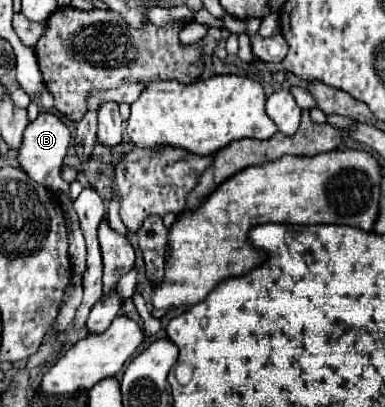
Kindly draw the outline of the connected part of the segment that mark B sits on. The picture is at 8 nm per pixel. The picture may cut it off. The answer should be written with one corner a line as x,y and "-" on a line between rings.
40,112
38,118
34,122
28,124
26,132
24,132
24,144
18,152
18,160
24,172
28,172
28,176
32,180
36,180
38,184
44,184
44,188
52,190
52,192
66,192
66,196
70,196
70,186
64,184
64,180
60,180
60,168
64,162
64,156
68,152
72,134
70,128
60,120
60,116
52,114
52,112

